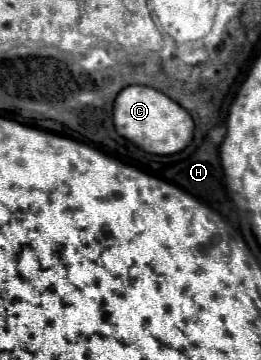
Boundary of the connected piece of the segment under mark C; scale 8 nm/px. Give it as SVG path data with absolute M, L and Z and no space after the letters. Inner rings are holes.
M129 85L115 97L113 123L121 137L155 155L173 155L183 151L191 143L195 127L191 115L179 103L147 85Z

